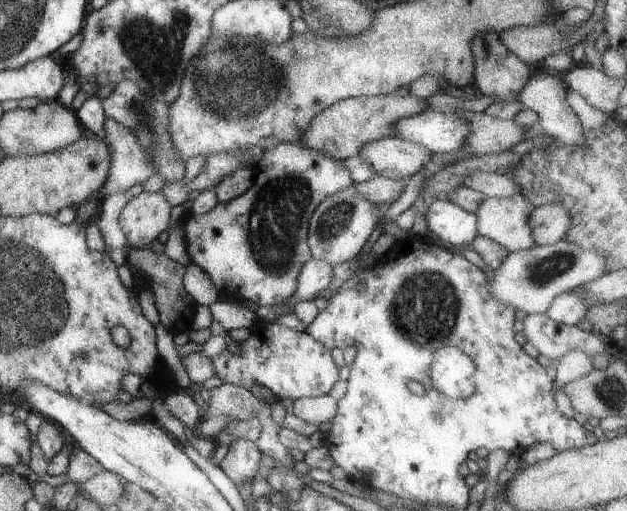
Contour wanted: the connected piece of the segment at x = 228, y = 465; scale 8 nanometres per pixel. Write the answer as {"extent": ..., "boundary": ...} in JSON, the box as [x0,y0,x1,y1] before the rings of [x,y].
{"extent":[218,439,261,487],"boundary":[[[242,439],[232,440],[226,456],[220,461],[218,467],[236,487],[239,487],[244,482],[257,478],[260,455],[261,452],[254,442]]]}

